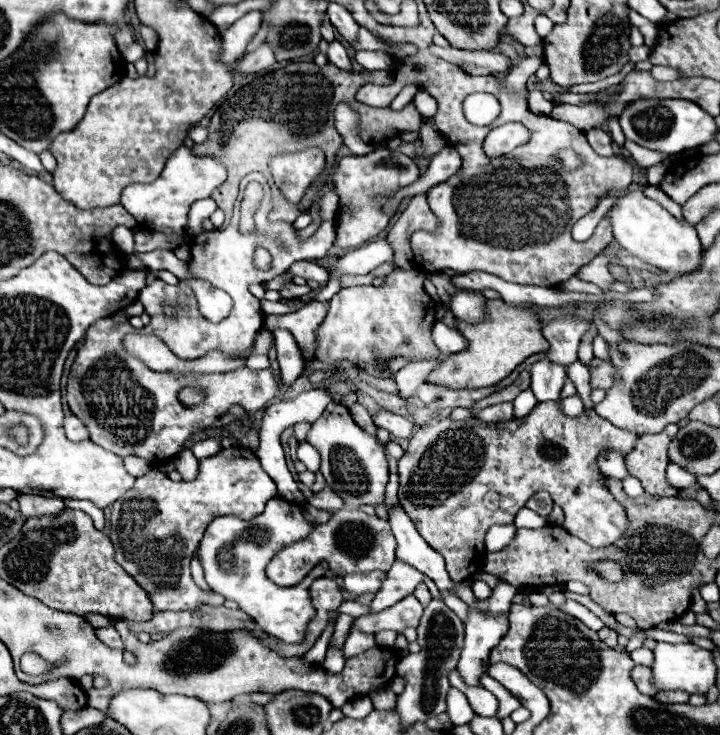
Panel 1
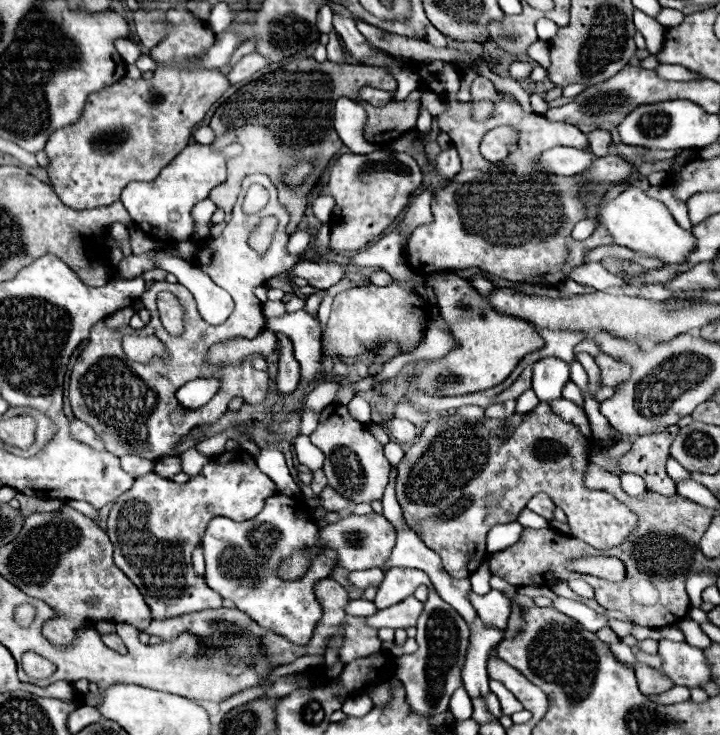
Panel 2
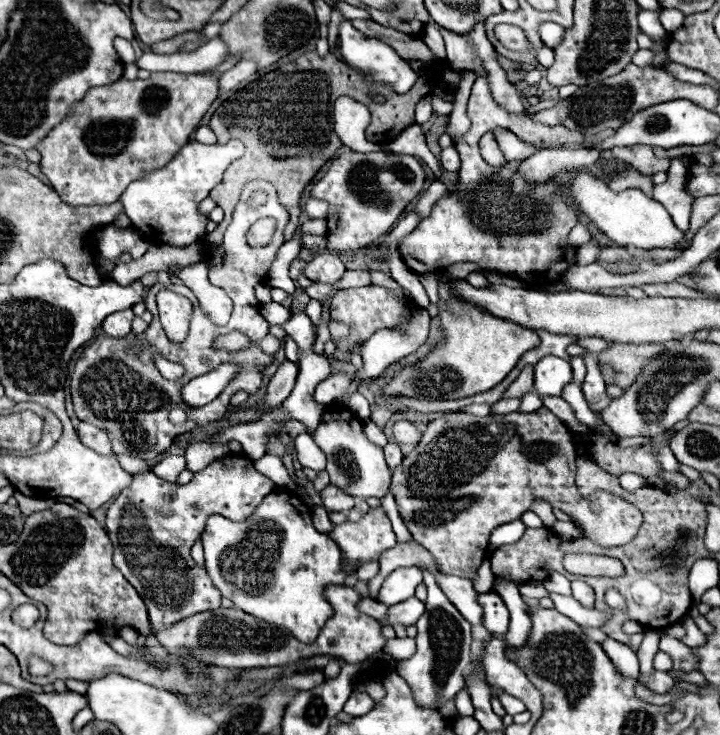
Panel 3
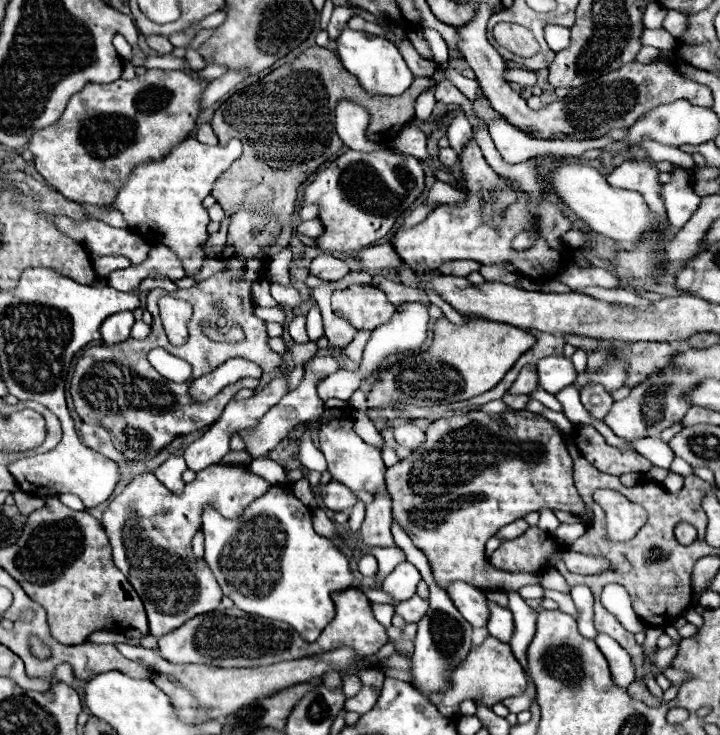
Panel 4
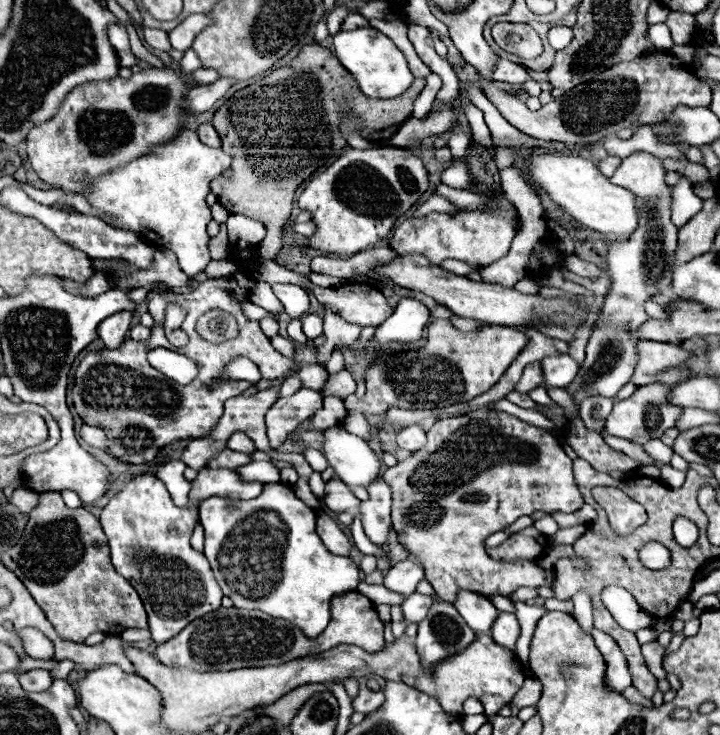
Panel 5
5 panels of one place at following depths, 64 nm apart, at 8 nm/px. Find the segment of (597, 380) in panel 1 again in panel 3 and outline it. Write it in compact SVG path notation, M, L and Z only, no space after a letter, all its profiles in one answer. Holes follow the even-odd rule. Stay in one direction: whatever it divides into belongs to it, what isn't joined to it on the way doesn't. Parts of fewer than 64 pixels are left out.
M612 344L610 350L598 354L598 362L610 364L614 370L614 384L628 388L642 370L642 364L658 356L662 348L660 344Z

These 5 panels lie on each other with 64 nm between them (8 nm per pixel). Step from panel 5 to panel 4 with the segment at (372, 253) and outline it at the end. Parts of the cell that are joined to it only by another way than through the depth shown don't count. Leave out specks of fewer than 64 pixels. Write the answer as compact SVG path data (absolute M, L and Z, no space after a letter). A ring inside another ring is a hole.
M390 242L364 248L360 254L360 260L364 264L364 270L382 270L382 268L394 268L394 266L402 264L400 256L396 254L396 250ZM322 254L322 256L314 258L310 270L320 270L320 278L328 280L328 282L340 280L350 272L350 268L346 266L344 260L338 260L338 258L330 256L330 254Z

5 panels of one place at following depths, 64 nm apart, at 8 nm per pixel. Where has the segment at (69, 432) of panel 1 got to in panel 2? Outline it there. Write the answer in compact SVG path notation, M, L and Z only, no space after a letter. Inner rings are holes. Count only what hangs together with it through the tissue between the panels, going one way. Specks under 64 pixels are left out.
M78 418L70 420L70 434L72 434L72 438L78 440L78 442L84 442L84 444L90 444L92 448L104 450L104 444L102 444L102 440L94 434L94 430L92 430L86 422L82 422L82 420L78 420Z

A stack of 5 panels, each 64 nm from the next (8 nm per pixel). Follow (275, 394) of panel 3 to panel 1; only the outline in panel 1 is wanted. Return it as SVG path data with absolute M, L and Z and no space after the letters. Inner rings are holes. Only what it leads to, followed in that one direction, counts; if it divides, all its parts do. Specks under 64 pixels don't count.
M276 328L272 330L272 334L274 334L274 346L278 350L282 382L292 384L304 372L304 360L302 360L300 348L296 346L296 340L288 330Z

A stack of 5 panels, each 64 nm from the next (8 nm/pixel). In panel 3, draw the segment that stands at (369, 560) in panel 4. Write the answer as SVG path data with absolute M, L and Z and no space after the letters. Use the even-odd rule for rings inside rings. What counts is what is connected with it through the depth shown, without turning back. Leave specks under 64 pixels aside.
M370 562L370 564L364 564L362 568L358 568L356 576L360 582L370 582L374 576L378 574L378 562Z

